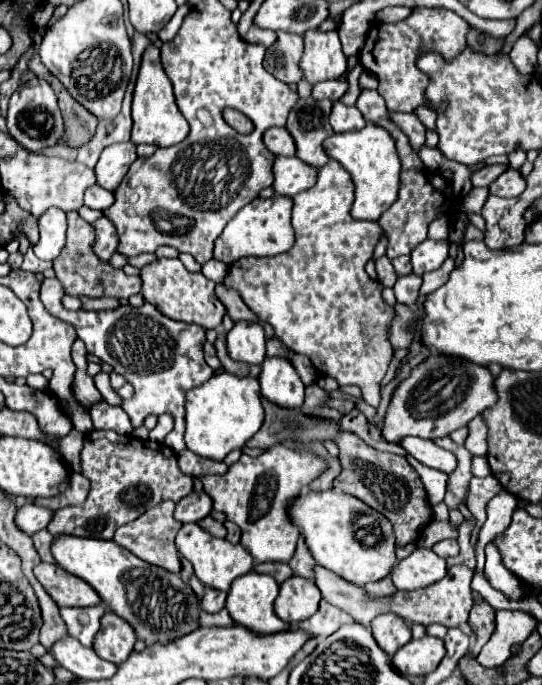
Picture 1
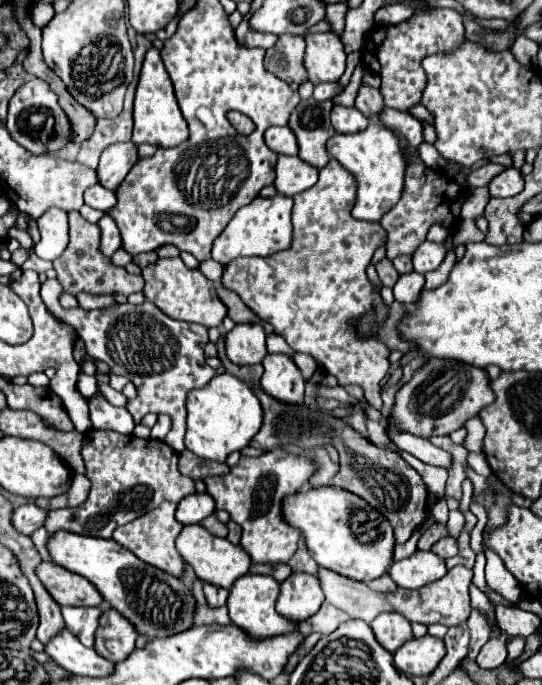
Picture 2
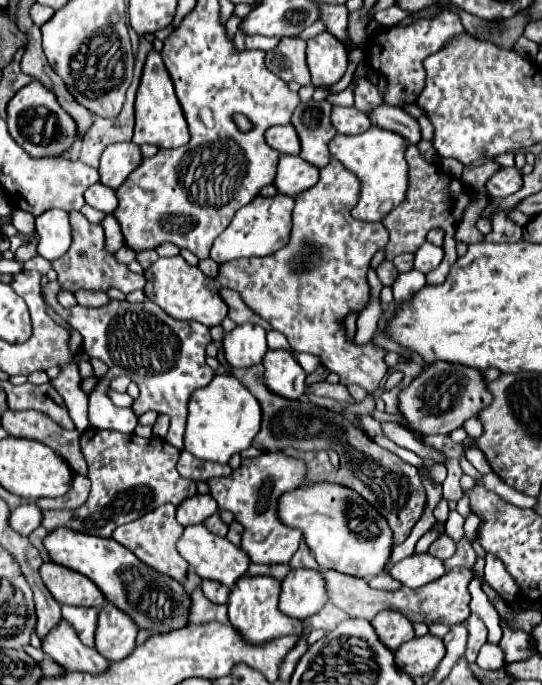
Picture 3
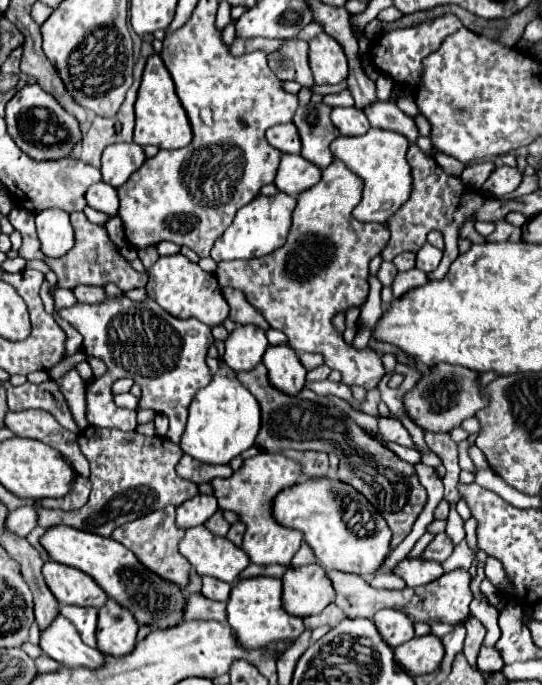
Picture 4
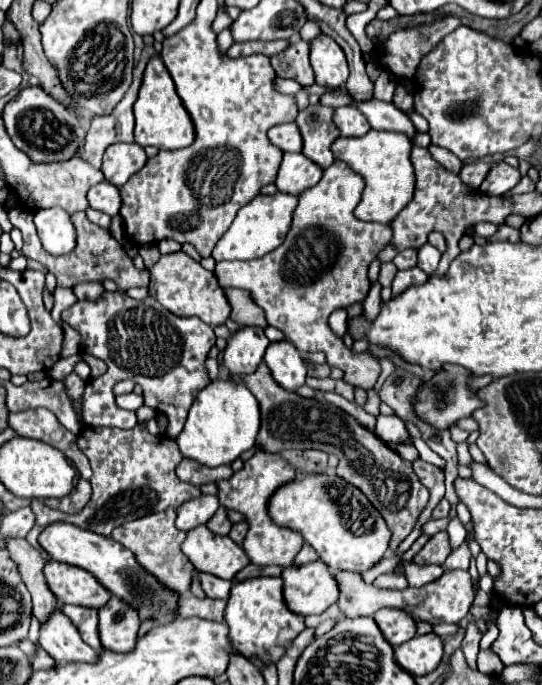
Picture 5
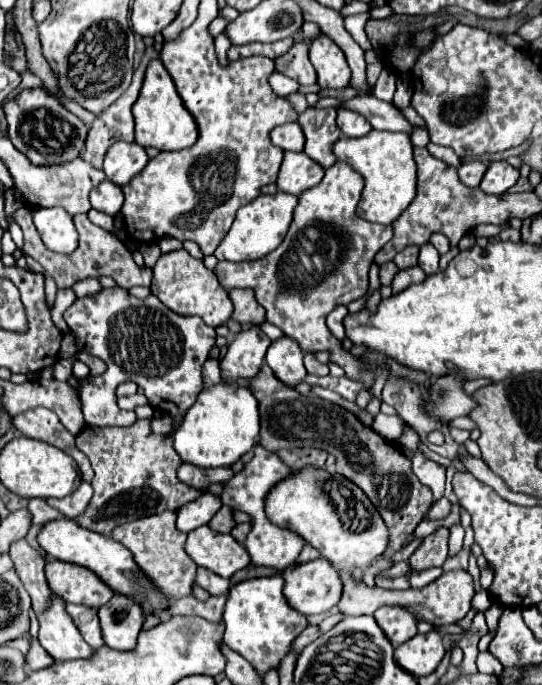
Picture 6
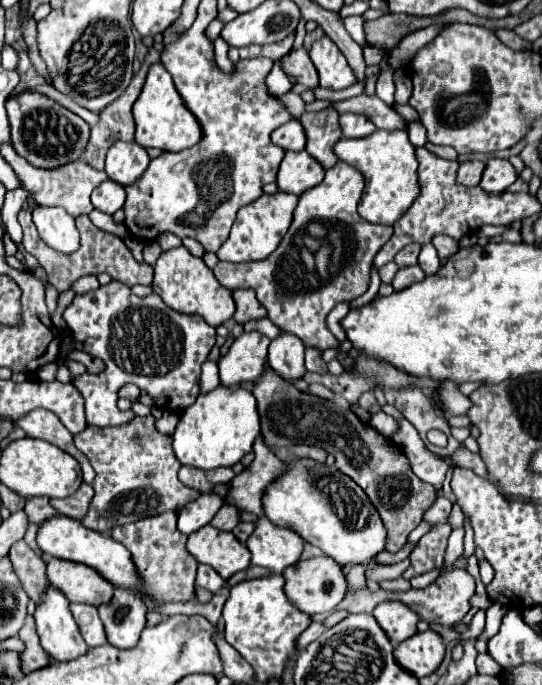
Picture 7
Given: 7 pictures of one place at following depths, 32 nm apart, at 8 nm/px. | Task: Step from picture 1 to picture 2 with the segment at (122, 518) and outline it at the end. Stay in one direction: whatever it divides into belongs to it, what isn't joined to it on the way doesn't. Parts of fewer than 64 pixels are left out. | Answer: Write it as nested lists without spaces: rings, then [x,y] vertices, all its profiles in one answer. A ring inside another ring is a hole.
[[[92,428],[84,434],[82,458],[86,462],[86,476],[92,480],[90,496],[76,510],[62,508],[48,512],[44,528],[50,534],[68,530],[84,536],[112,538],[112,532],[118,526],[140,518],[162,502],[178,504],[182,498],[196,492],[194,480],[178,472],[178,452],[166,442],[148,442],[138,436]]]

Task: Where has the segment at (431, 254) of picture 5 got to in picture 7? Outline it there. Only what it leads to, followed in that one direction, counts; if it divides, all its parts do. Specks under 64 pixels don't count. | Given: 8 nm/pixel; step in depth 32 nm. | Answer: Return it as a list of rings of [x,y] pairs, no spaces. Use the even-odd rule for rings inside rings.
[[[426,244],[422,246],[422,252],[418,256],[418,266],[430,276],[430,274],[436,274],[438,268],[440,268],[440,258],[436,254],[436,248],[432,244]]]

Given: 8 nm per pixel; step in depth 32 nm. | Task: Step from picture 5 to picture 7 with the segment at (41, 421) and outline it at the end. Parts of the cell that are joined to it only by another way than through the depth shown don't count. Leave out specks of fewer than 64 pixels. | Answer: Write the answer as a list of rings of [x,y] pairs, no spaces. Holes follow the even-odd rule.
[[[38,408],[34,412],[28,412],[28,416],[22,416],[18,420],[18,426],[30,436],[30,438],[40,438],[46,440],[54,446],[58,446],[60,450],[68,452],[70,456],[74,456],[80,462],[80,468],[84,472],[84,482],[92,484],[94,482],[94,470],[88,462],[88,458],[74,448],[74,440],[72,434],[68,432],[68,428],[58,420],[58,416],[54,416],[54,412],[48,412],[44,408]]]

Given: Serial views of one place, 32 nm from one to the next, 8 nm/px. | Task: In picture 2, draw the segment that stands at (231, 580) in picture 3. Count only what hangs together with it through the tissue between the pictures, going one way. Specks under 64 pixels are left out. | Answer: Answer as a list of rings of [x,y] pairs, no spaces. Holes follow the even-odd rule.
[[[202,524],[184,526],[184,530],[180,532],[180,536],[176,540],[176,550],[194,568],[196,576],[202,582],[210,582],[210,584],[216,584],[216,586],[222,586],[222,588],[232,588],[236,578],[244,576],[248,572],[250,564],[252,564],[250,556],[240,546],[234,546],[226,538],[212,536]]]

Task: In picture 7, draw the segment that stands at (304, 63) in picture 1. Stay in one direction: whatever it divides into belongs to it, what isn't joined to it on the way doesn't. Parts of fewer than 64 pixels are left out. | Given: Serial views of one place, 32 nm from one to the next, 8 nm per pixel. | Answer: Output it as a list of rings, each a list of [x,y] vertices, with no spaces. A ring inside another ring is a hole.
[[[328,36],[316,40],[310,48],[310,58],[320,74],[320,86],[330,90],[344,90],[356,84],[354,70],[348,66],[344,54]]]

